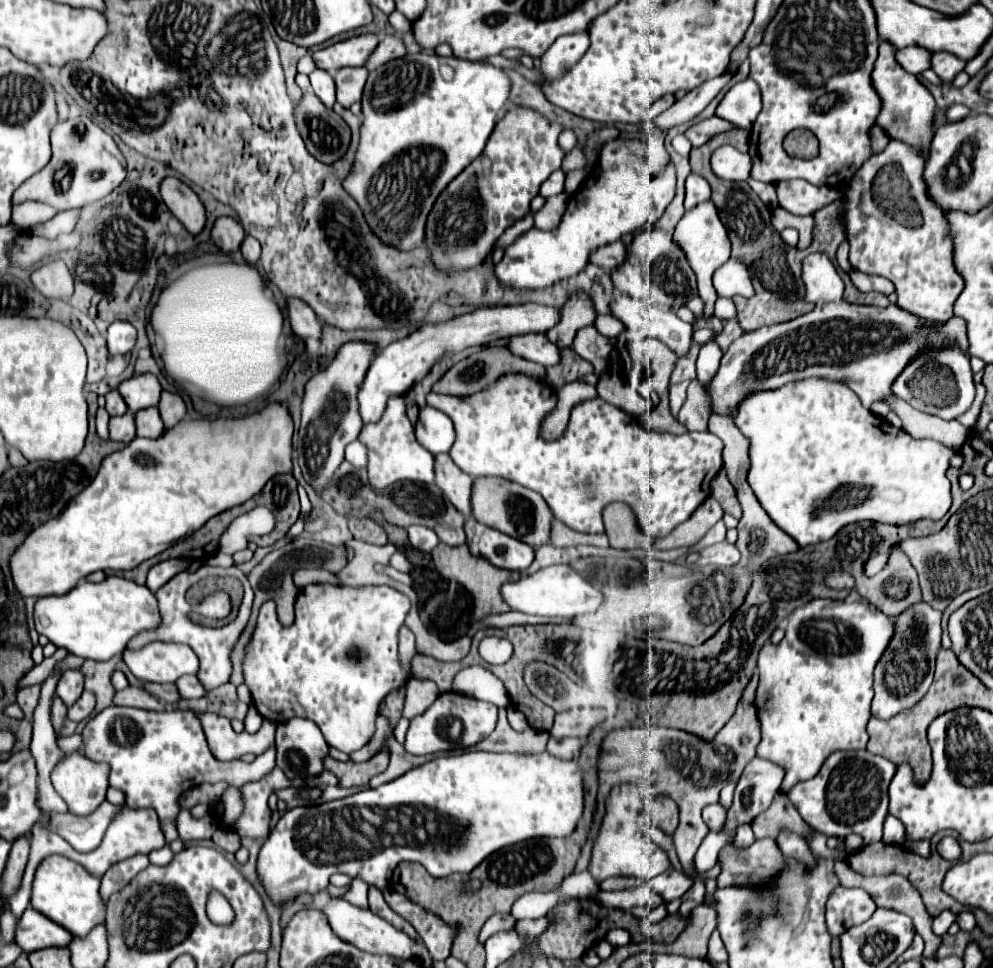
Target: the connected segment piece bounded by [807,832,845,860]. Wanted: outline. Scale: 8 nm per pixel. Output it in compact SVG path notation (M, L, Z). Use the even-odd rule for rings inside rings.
M817 832L817 834L815 834L807 844L811 846L811 850L813 850L817 856L833 858L833 860L845 860L845 854L837 854L837 850L829 850L829 848L825 846L825 842L827 842L827 838L821 836L821 834Z

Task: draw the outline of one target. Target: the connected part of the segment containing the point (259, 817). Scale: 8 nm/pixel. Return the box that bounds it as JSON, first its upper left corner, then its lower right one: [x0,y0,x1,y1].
[235,767,309,838]

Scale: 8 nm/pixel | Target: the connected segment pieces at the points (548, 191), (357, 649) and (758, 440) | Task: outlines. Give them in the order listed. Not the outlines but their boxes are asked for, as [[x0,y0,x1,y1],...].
[[541,170,565,198],[245,584,411,754],[733,378,959,546]]

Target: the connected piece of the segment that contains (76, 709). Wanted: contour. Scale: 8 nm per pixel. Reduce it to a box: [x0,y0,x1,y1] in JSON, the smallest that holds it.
[67,690,97,722]

